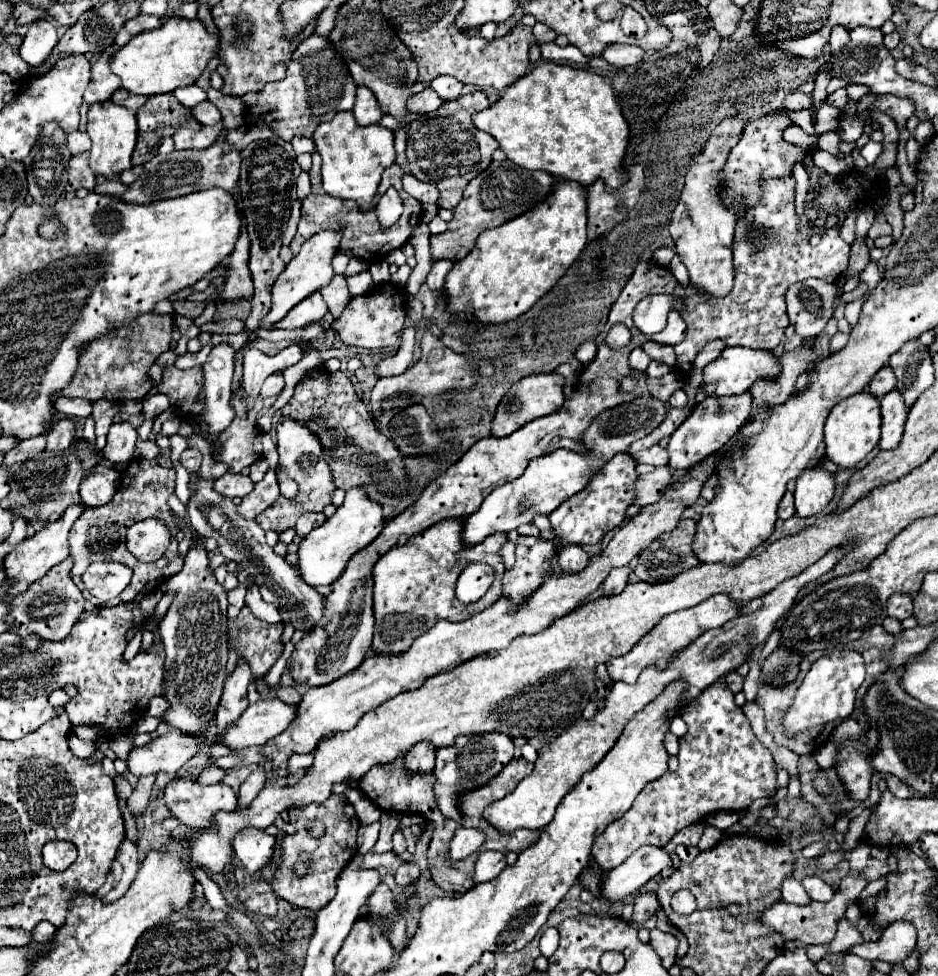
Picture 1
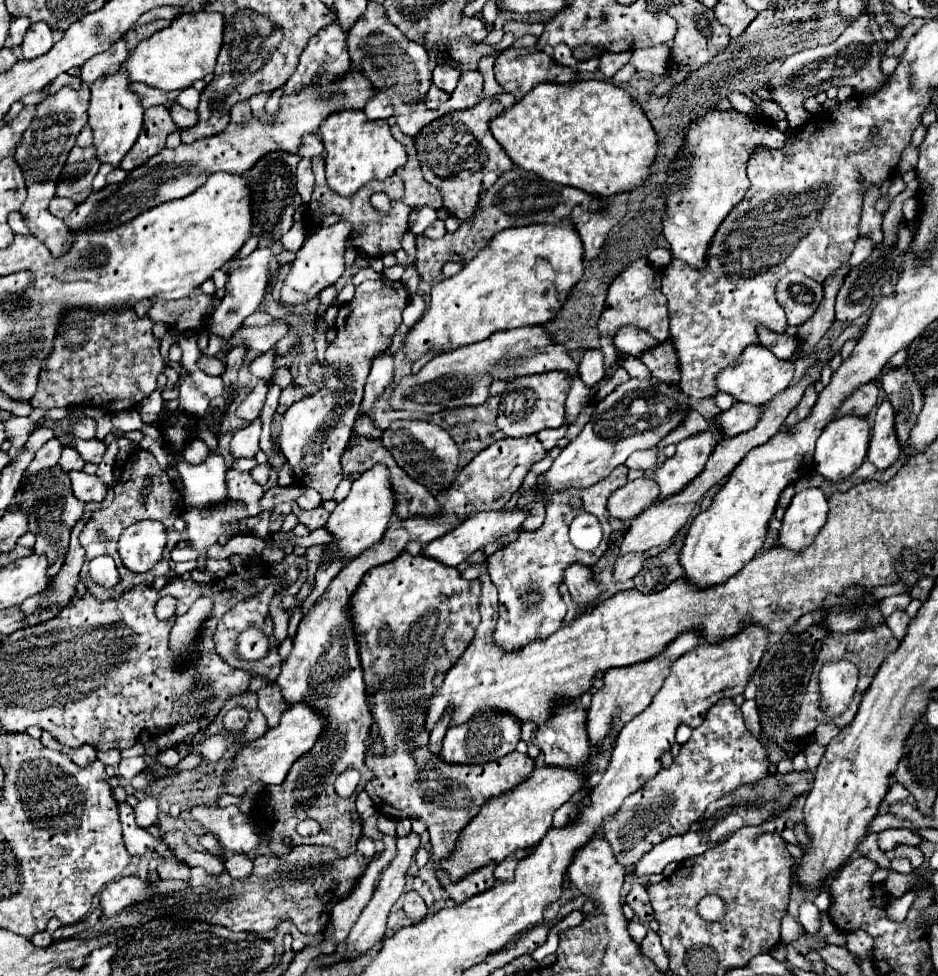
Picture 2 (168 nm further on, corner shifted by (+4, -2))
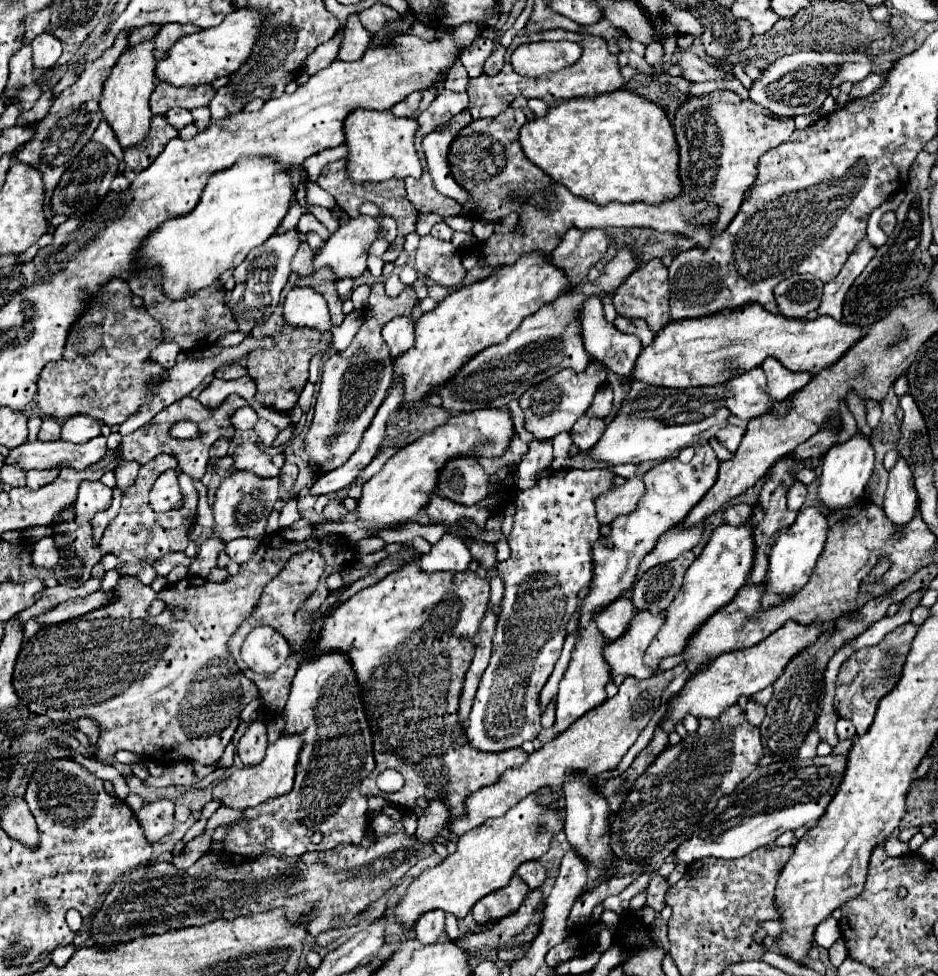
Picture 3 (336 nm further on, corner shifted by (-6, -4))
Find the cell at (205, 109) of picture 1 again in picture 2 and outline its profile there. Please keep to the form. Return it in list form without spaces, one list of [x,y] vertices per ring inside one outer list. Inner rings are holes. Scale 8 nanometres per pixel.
[[[173,103],[169,111],[171,111],[171,117],[173,117],[173,121],[177,123],[179,129],[185,129],[185,127],[193,127],[193,125],[197,125],[197,111],[183,109],[179,103]]]

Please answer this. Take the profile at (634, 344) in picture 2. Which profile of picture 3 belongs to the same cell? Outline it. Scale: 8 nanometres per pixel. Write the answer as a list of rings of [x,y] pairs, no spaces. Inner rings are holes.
[[[617,315],[617,317],[615,317],[615,327],[617,327],[619,331],[623,331],[623,333],[637,335],[637,337],[641,339],[643,347],[651,345],[651,341],[653,341],[653,333],[651,333],[651,329],[647,327],[647,323],[645,323],[643,319],[627,319],[627,317],[623,317],[623,315]]]

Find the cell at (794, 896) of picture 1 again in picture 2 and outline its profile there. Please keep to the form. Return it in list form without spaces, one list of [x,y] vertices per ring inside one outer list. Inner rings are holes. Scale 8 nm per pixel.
[[[803,901],[799,905],[799,921],[809,933],[815,933],[819,929],[819,913],[821,911],[811,901]]]

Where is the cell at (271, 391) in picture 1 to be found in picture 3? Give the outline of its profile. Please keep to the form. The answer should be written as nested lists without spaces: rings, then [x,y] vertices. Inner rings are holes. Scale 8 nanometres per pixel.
[[[241,407],[231,415],[231,423],[235,429],[253,429],[257,423],[257,413],[251,407]]]

